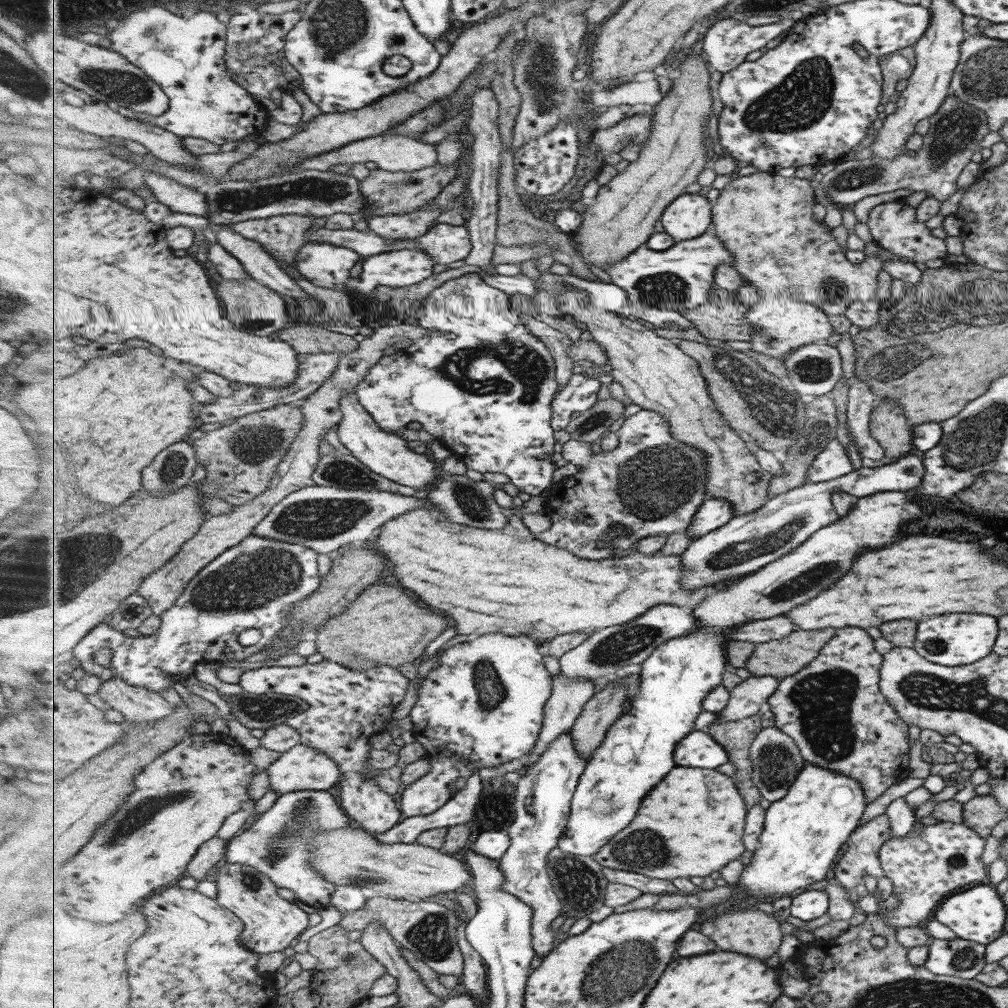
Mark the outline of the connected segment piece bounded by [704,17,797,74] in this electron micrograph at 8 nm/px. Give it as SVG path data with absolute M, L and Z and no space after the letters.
M781 17L778 23L760 26L749 26L746 21L732 18L718 20L704 36L704 54L712 70L727 74L735 70L740 64L743 64L751 52L761 50L763 46L767 46L771 40L775 40L782 32L787 33L796 23L796 20L789 17Z

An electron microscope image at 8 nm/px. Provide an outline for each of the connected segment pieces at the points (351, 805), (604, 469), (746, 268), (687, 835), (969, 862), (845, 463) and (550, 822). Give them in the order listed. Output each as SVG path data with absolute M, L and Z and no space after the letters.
M324 659L301 666L251 669L243 673L239 685L248 693L278 692L306 700L309 709L286 723L301 733L301 743L322 750L339 763L342 772L338 784L342 792L339 802L356 825L377 836L403 821L397 795L383 790L374 780L374 769L367 765L371 736L388 730L397 704L403 702L407 694L409 678L405 678L399 668L380 664L371 670L351 670L338 662Z
M641 409L628 416L617 433L620 445L615 450L603 450L596 454L591 451L590 442L571 438L563 444L562 455L579 467L579 472L556 483L553 496L547 496L544 500L542 510L549 517L550 527L534 534L535 538L571 551L579 558L603 560L614 558L619 549L630 552L644 538L683 533L689 528L699 507L708 498L706 454L696 446L673 438L670 422L653 410Z
M758 172L751 176L733 177L713 202L714 230L717 236L736 258L735 269L749 282L763 288L777 288L781 294L801 294L802 301L823 307L831 314L835 330L848 333L851 320L843 314L848 304L876 298L876 276L882 269L877 253L871 253L868 261L859 264L845 260L841 248L835 244L819 222L811 218L813 208L811 179L783 177L777 173Z
M677 766L671 772L671 778L661 782L651 792L651 798L643 802L639 818L627 828L629 832L617 834L612 843L603 846L594 857L605 868L637 872L650 878L675 881L677 878L705 877L723 870L746 851L743 844L745 820L747 804L735 786L735 780L717 770Z
M946 821L934 826L923 825L920 830L911 830L901 839L893 837L883 843L878 852L879 866L883 876L891 882L891 894L899 899L899 906L891 911L878 908L875 914L894 930L923 926L932 919L933 911L944 898L980 885L987 878L986 866L980 859L984 845L985 839L979 838L971 828Z
M837 439L830 440L811 462L807 483L817 483L839 478L852 471L849 457Z
M563 733L541 755L533 769L521 773L516 785L517 818L507 830L511 847L500 858L499 870L505 872L505 883L501 888L516 894L534 908L534 950L537 956L543 958L556 948L556 932L551 930L551 922L559 918L563 910L559 895L554 891L547 858L559 847L559 840L570 822L574 794L587 763L576 749L572 734Z

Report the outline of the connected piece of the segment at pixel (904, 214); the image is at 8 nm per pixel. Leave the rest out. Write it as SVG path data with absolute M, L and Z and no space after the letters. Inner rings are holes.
M905 200L890 201L880 203L868 212L867 226L872 242L880 248L888 250L893 256L902 256L912 262L925 263L926 260L933 258L943 259L946 255L946 245L943 239L933 237L929 233L930 229L923 223L915 221L915 209L909 207Z

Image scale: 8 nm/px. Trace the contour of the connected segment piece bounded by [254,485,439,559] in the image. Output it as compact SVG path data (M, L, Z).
M313 485L302 488L278 502L254 532L255 535L271 537L283 542L301 543L333 559L335 555L342 552L343 546L367 542L377 528L416 508L431 510L434 514L439 512L427 496L423 500L415 496L403 496L377 489L349 490L334 486Z

